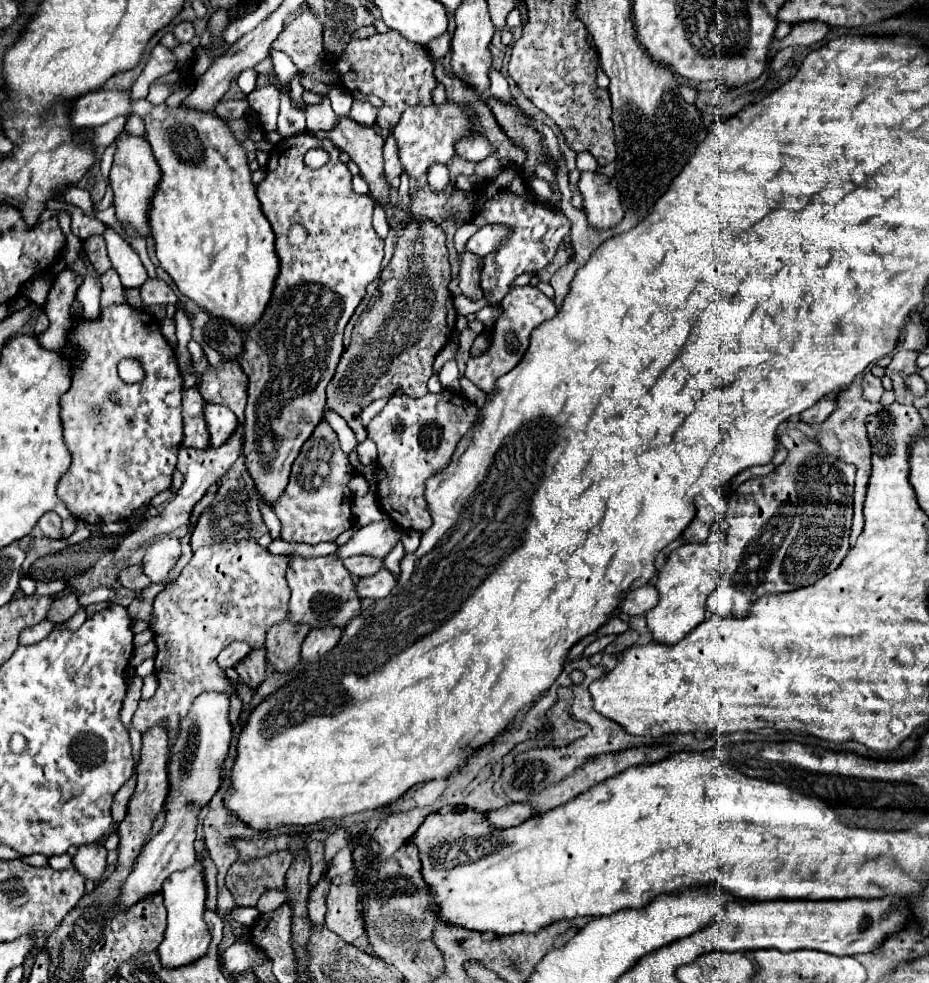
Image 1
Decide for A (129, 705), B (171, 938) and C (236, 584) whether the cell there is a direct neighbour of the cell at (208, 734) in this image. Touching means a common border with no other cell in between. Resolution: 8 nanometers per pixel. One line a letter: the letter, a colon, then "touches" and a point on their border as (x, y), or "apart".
A: apart
B: touches (175, 871)
C: touches (189, 707)

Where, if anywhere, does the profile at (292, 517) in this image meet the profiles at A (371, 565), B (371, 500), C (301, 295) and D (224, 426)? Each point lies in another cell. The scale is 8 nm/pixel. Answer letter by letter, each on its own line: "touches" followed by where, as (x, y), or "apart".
A: apart
B: touches (352, 510)
C: touches (296, 458)
D: apart

